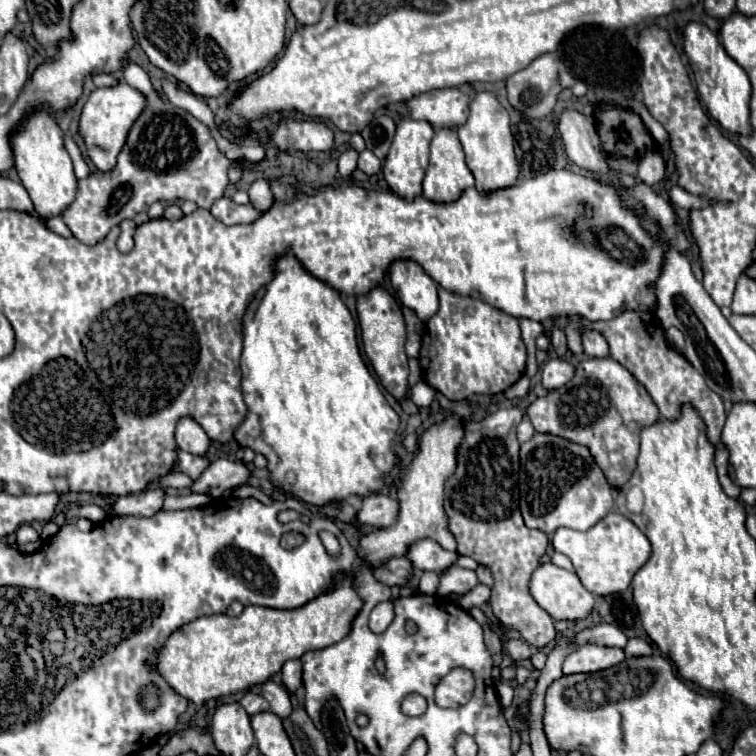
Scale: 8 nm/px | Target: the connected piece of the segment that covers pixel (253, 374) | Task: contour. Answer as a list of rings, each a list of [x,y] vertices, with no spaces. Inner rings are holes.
[[[286,254],[284,258],[278,260],[276,264],[276,278],[266,286],[266,292],[260,300],[260,304],[256,306],[254,312],[246,312],[244,316],[244,350],[242,350],[242,392],[244,392],[244,402],[248,404],[248,414],[246,420],[242,422],[242,426],[236,430],[234,438],[240,446],[248,446],[252,448],[256,454],[262,454],[268,460],[268,472],[270,472],[270,480],[278,480],[280,486],[294,498],[312,504],[312,506],[326,506],[332,502],[344,502],[348,496],[360,496],[366,498],[370,494],[376,494],[380,488],[386,486],[384,478],[390,474],[390,470],[398,464],[398,454],[392,450],[394,438],[398,434],[400,428],[400,416],[394,412],[394,408],[386,402],[384,394],[378,388],[378,382],[370,376],[364,360],[360,358],[358,352],[358,342],[356,342],[356,324],[354,318],[350,314],[350,310],[346,308],[346,304],[342,302],[340,294],[336,290],[332,290],[330,286],[326,286],[322,280],[310,276],[300,262],[292,256]],[[286,472],[294,472],[296,480],[294,482],[286,482]]]

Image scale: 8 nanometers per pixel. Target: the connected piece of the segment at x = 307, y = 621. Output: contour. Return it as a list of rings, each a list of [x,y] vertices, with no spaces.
[[[338,576],[334,590],[314,598],[296,610],[274,610],[246,606],[236,618],[228,614],[202,616],[184,624],[168,636],[164,646],[148,658],[148,664],[168,682],[168,686],[188,702],[202,704],[212,698],[248,690],[252,684],[270,680],[282,664],[300,658],[308,650],[336,644],[350,632],[362,600],[352,588],[352,580]]]

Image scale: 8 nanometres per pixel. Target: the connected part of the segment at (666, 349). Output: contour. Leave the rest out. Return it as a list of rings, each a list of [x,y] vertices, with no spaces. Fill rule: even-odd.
[[[638,310],[620,312],[620,316],[616,316],[614,320],[608,320],[608,340],[610,340],[610,356],[616,362],[620,362],[628,372],[632,372],[638,382],[642,382],[646,386],[646,390],[654,398],[656,406],[660,408],[660,414],[666,420],[678,420],[680,408],[684,404],[690,404],[692,408],[696,408],[696,412],[700,414],[700,418],[706,424],[706,436],[708,436],[710,444],[716,448],[714,460],[716,460],[720,484],[728,496],[738,498],[740,488],[736,484],[732,484],[732,480],[728,478],[728,452],[724,452],[724,448],[718,446],[720,432],[722,432],[722,426],[726,420],[722,398],[718,394],[714,394],[704,384],[704,378],[700,376],[700,372],[696,372],[696,368],[692,368],[692,364],[674,346],[670,346],[660,320],[656,320],[656,314],[638,312]]]

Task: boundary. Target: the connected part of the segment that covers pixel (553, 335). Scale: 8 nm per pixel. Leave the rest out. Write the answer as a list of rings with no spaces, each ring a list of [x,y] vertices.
[[[554,326],[552,328],[552,332],[550,332],[550,342],[552,342],[552,348],[556,350],[556,354],[558,356],[564,356],[566,354],[566,336],[564,336],[564,330],[560,330],[558,326]]]

